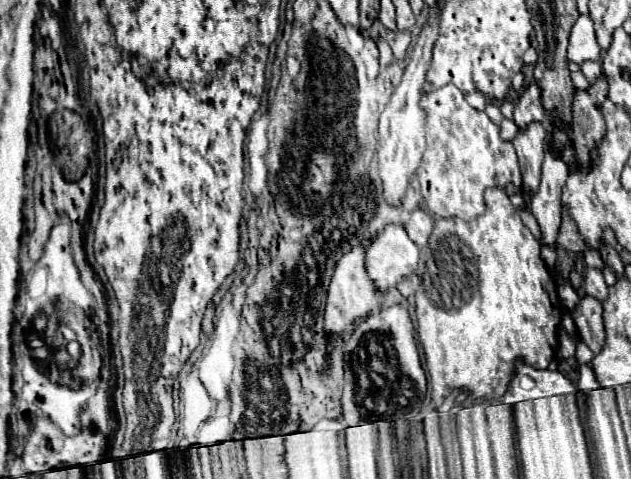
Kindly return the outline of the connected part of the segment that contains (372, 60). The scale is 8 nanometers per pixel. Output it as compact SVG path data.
M368 38L362 48L362 60L366 64L366 72L368 72L370 80L374 80L378 76L378 48L372 38Z

